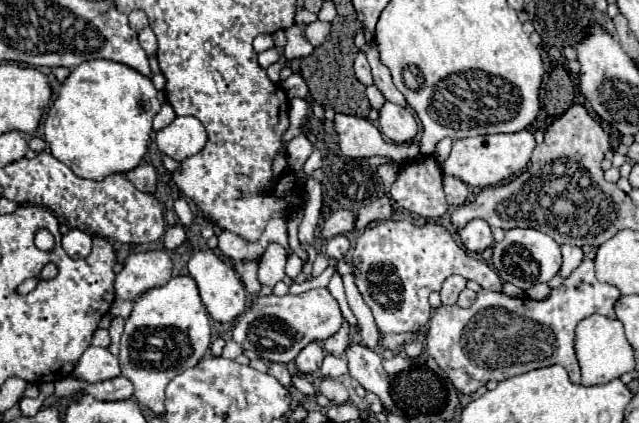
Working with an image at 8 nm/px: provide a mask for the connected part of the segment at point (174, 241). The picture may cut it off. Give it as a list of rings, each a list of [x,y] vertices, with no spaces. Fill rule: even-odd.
[[[174,226],[174,228],[168,228],[166,230],[166,234],[164,234],[164,248],[166,250],[178,248],[182,242],[184,242],[184,228]]]

